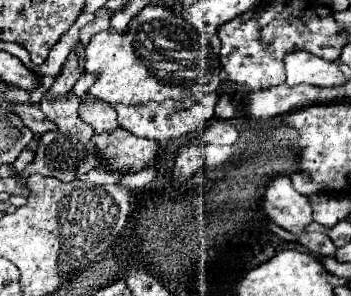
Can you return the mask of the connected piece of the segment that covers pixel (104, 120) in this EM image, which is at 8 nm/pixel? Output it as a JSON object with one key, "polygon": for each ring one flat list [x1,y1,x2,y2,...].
{"polygon":[[84,94,80,98,80,118,84,122,88,122,96,134,100,132,110,132,114,128,118,128,118,120,116,120,116,110,108,104,108,102,100,102,94,100,92,96]]}

